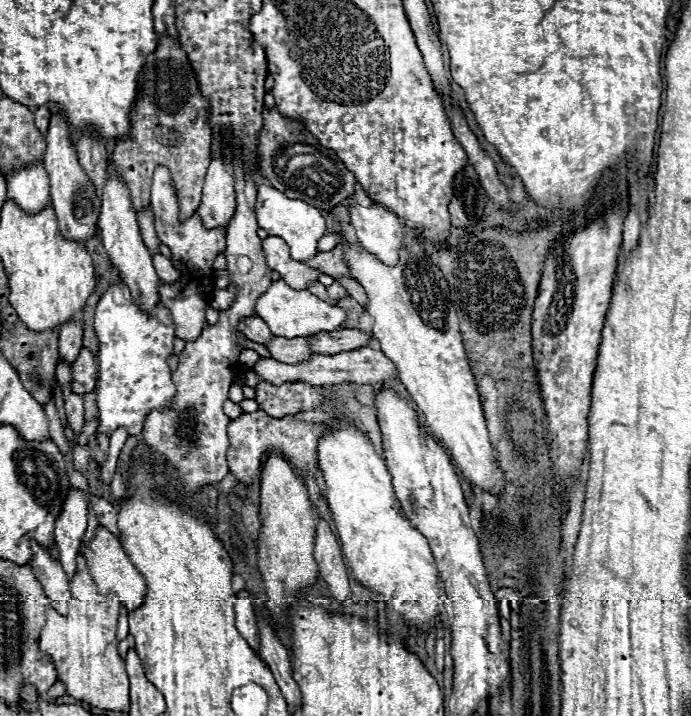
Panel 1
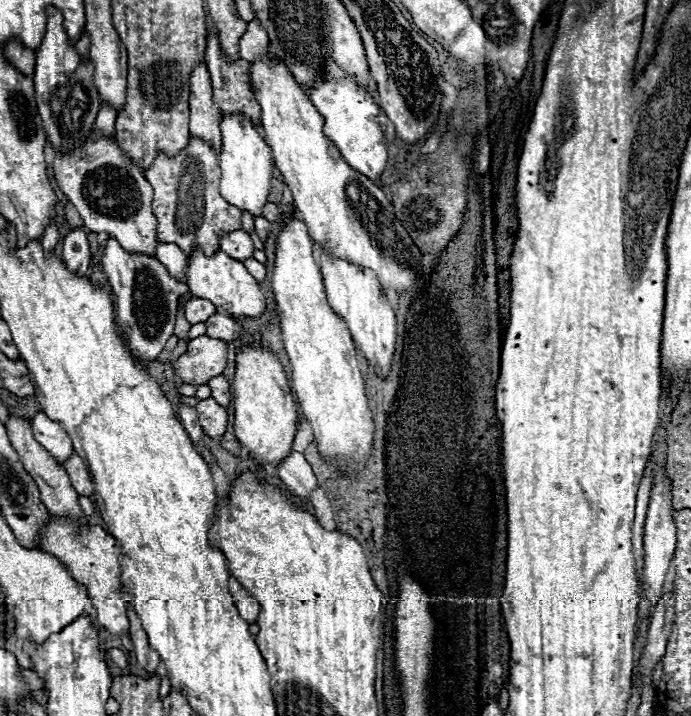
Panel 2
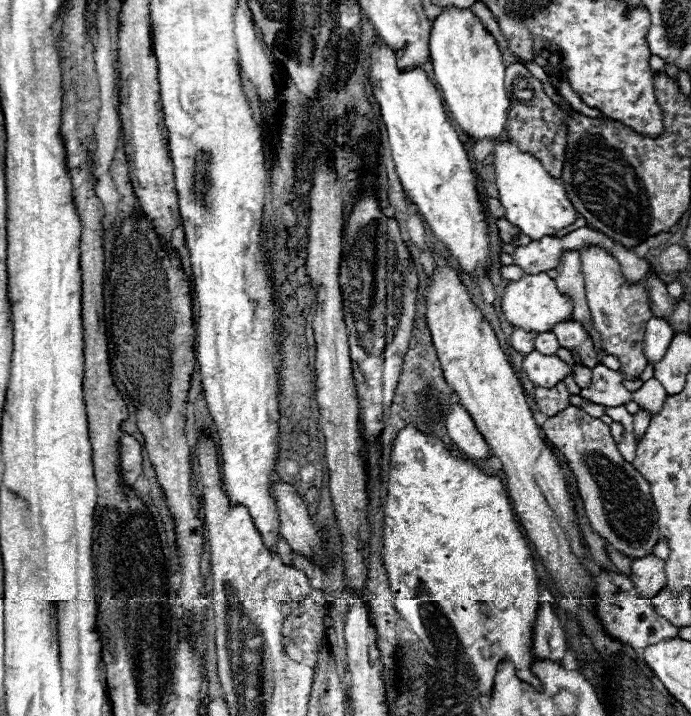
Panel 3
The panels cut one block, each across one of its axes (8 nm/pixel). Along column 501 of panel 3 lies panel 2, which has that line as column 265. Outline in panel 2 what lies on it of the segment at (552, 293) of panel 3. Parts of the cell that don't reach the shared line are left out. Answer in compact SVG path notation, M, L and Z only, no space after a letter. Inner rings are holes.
M200 248L192 250L188 256L188 270L186 270L186 286L192 298L206 298L216 308L224 308L224 312L232 316L262 316L266 310L264 294L260 292L258 282L250 276L240 260L230 258L226 252L218 250L214 256L206 256Z

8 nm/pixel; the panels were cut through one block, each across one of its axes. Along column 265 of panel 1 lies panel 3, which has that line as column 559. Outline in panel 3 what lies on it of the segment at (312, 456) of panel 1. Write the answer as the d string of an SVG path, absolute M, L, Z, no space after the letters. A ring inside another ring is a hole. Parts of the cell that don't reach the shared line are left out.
M576 406L550 416L542 424L546 442L564 456L564 464L574 474L580 500L584 504L584 516L588 518L592 530L600 534L616 550L626 552L630 558L646 556L658 542L656 508L650 496L650 484L644 476L622 458L618 446L612 440L610 426L598 418L588 416Z

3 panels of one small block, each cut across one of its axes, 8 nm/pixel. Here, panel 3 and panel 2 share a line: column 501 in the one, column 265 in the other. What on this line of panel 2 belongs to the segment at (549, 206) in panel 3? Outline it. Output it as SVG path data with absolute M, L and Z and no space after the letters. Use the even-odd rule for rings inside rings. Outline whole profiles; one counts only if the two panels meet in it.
M220 114L222 152L220 152L220 194L240 210L248 210L252 216L260 216L262 206L268 202L270 178L272 178L272 152L264 142L260 130L244 114Z

